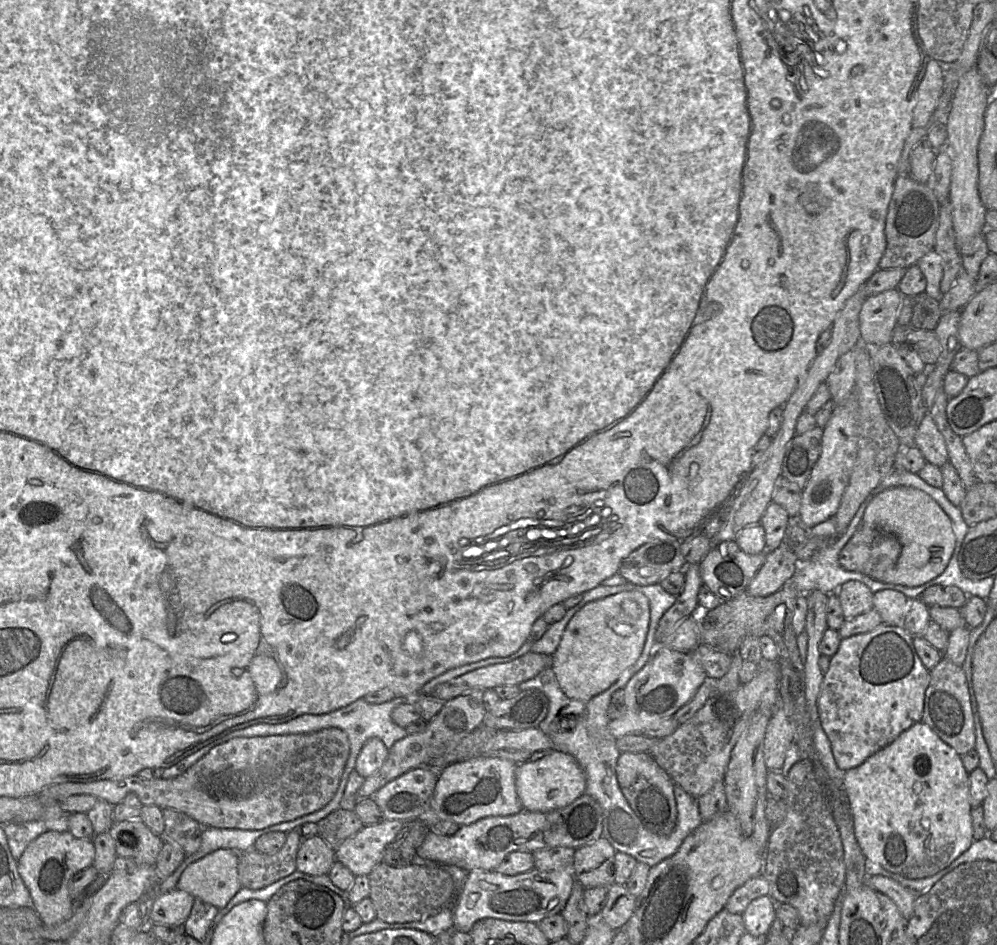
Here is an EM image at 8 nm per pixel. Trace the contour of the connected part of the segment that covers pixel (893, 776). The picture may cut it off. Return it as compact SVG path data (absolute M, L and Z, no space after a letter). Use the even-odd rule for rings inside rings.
M919 721L903 731L892 743L870 756L861 765L844 773L844 789L849 798L854 821L854 834L866 859L879 864L884 869L910 879L931 877L948 867L962 853L969 849L973 842L973 826L969 790L969 773L964 768L962 756L945 743L925 723Z

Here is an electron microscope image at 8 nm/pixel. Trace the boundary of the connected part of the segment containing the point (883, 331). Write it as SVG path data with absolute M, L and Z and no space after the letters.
M891 289L866 298L859 313L861 344L876 348L891 343L903 296Z

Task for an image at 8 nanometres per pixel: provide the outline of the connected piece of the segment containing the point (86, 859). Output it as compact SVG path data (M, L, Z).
M47 830L26 847L17 861L18 872L45 926L57 926L71 916L74 901L69 894L69 883L76 873L91 866L94 858L94 842L77 838L69 831Z

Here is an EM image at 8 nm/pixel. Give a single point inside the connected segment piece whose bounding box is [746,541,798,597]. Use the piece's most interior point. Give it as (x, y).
(780, 565)

